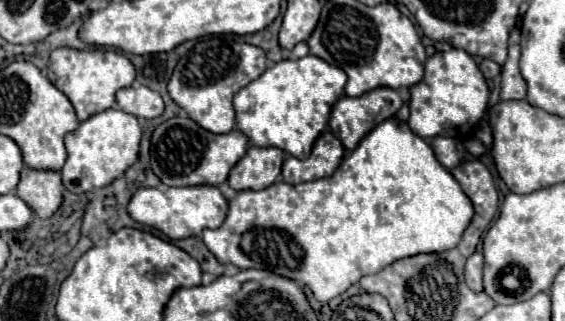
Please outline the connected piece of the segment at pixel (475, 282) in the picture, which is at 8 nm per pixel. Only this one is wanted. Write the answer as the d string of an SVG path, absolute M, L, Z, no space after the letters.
M473 254L467 264L465 264L465 282L473 292L483 292L483 282L481 282L481 274L483 274L483 256L481 254Z

